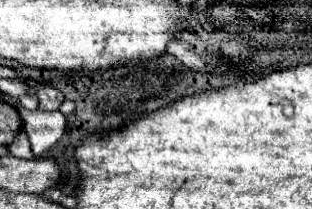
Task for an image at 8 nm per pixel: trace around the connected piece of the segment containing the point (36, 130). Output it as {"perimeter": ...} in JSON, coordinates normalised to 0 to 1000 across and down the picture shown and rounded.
{"perimeter":[[[61,517],[61,555],[74,574],[74,622],[99,670],[99,708],[112,746],[157,718],[215,632],[215,565],[189,526],[138,536],[138,526]]]}

